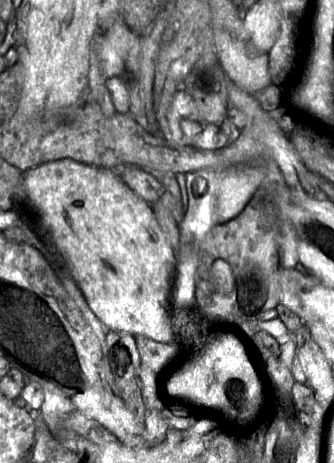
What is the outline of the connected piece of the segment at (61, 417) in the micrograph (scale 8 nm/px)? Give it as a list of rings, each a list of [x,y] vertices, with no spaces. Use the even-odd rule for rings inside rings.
[[[26,375],[25,378],[25,385],[36,382],[43,389],[44,401],[38,417],[51,433],[75,433],[97,445],[117,442],[115,436],[105,427],[76,411],[70,399],[56,387],[37,377]]]

